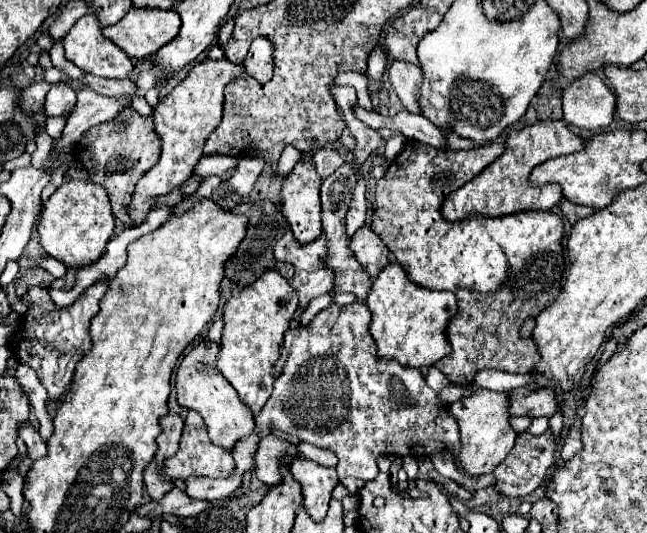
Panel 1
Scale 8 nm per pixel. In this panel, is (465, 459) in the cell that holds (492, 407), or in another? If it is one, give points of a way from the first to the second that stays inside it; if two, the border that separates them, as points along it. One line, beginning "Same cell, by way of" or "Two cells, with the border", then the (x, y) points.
Same cell, by way of (498, 416), (477, 458)

